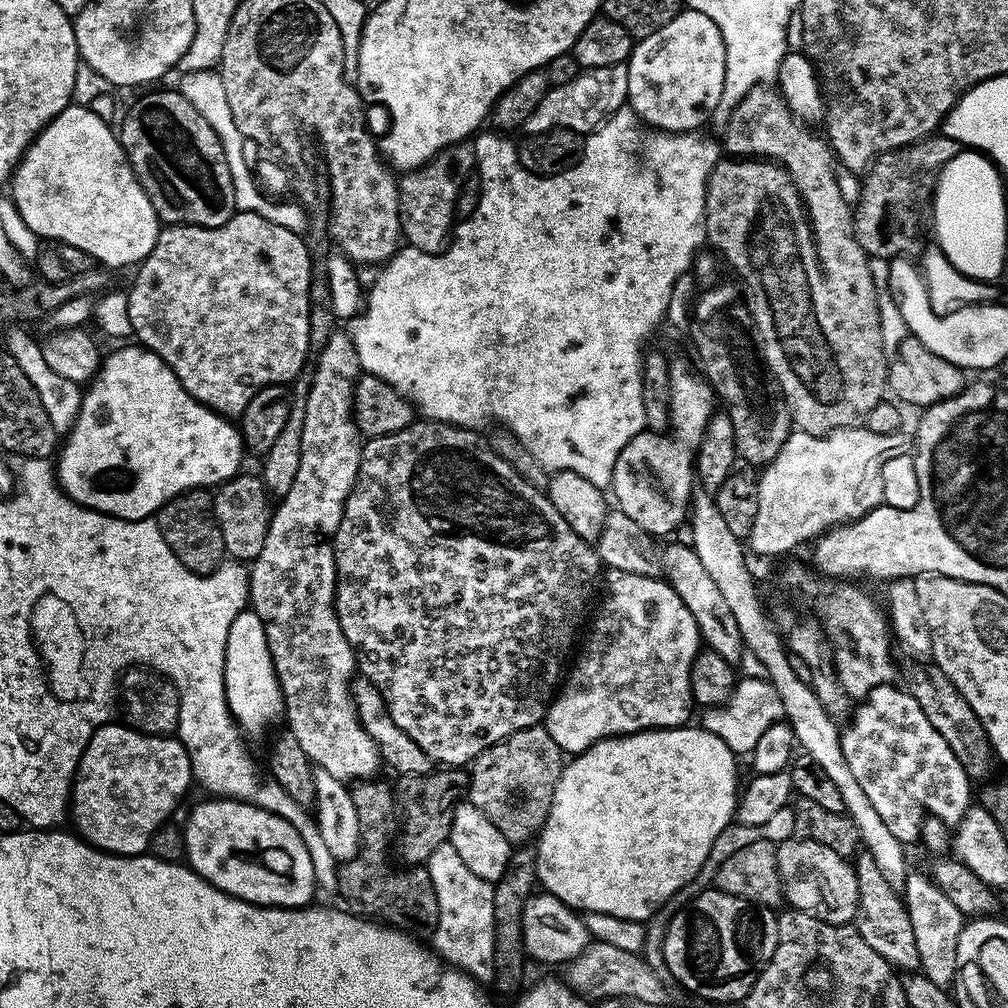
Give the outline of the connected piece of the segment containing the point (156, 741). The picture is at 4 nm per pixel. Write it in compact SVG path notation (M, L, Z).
M109 722L103 724L90 738L86 750L72 777L70 797L70 820L76 823L75 831L81 840L92 844L103 852L113 852L115 856L139 856L149 851L148 843L158 830L158 826L169 819L168 816L180 804L180 799L194 784L192 757L189 749L175 735L150 736L138 732L127 723Z

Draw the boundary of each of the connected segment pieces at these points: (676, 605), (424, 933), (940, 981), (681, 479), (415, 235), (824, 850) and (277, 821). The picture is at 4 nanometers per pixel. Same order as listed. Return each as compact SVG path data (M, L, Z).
M609 571L607 575L608 593L600 604L600 613L592 620L592 633L542 721L564 754L582 753L599 740L612 736L650 732L653 728L679 728L689 723L688 715L694 709L690 672L697 654L702 651L694 614L686 610L686 602L678 598L667 579L629 572Z
M373 778L357 783L351 789L352 801L358 810L358 824L360 826L360 839L363 847L353 860L343 861L338 868L338 881L340 892L348 900L360 904L359 911L365 917L371 918L385 926L399 928L402 932L415 934L417 937L427 937L438 926L440 911L438 910L438 894L434 894L434 882L430 882L427 867L408 866L405 872L395 872L388 865L387 848L393 843L398 832L398 807L391 787L379 784L379 779Z
M909 871L902 889L907 914L910 915L914 940L918 947L921 973L930 978L939 988L948 988L954 981L957 971L958 938L966 923L960 910L947 898L927 873Z
M645 430L637 434L629 444L622 450L622 454L618 454L618 462L614 466L612 471L612 487L610 489L611 495L614 497L616 495L616 500L618 503L619 511L630 514L630 518L634 518L634 522L638 522L638 526L642 526L642 530L652 533L653 537L661 538L667 534L675 533L676 529L680 527L681 524L685 523L686 517L690 512L690 501L694 495L694 489L692 489L692 480L694 484L694 452L693 449L688 449L686 445L679 444L676 440L671 440L668 434L664 432L653 432L651 430Z
M461 142L452 144L449 148L443 148L433 160L421 168L415 168L412 172L405 172L399 177L400 186L400 231L403 239L409 245L423 252L443 252L452 242L454 235L454 221L456 215L456 199L458 190L468 175L476 167L476 150L471 143Z
M803 838L784 840L778 845L778 874L784 887L784 900L795 911L805 912L827 924L851 925L858 910L858 878L855 867L845 857L834 854L830 846L822 846L822 842L814 842Z
M208 800L205 804L198 805L189 814L188 821L183 821L182 827L184 830L184 855L187 867L198 873L206 882L210 882L215 888L221 888L228 895L237 896L240 900L245 900L251 904L263 904L269 908L303 908L313 903L312 895L316 892L318 878L314 874L312 849L306 846L306 842L298 834L298 830L294 830L294 826L290 826L288 817L274 814L270 810L260 807L259 803L256 802L247 804L244 800Z

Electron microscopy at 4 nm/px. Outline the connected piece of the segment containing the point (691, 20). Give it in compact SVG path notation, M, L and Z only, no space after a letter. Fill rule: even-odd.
M681 10L676 13L676 17L670 22L666 22L666 26L662 26L662 30L654 30L654 34L649 36L641 36L633 43L632 54L626 61L628 65L628 98L627 107L636 111L638 118L644 123L649 124L652 128L660 128L664 132L694 132L703 129L703 124L713 119L718 102L722 98L722 86L726 78L726 46L722 42L722 34L718 30L718 26L710 18L706 18L700 12L691 10Z

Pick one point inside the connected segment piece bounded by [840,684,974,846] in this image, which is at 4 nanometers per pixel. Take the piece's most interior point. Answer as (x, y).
(903, 765)

